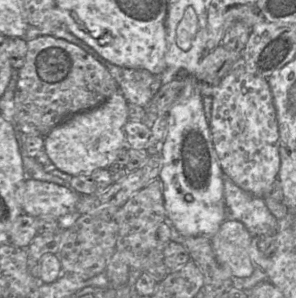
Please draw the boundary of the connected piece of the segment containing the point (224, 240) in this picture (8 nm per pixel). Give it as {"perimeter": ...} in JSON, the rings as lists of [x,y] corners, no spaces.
{"perimeter":[[[226,218],[211,237],[211,245],[217,260],[233,277],[247,278],[254,265],[249,255],[252,236],[240,221]]]}

